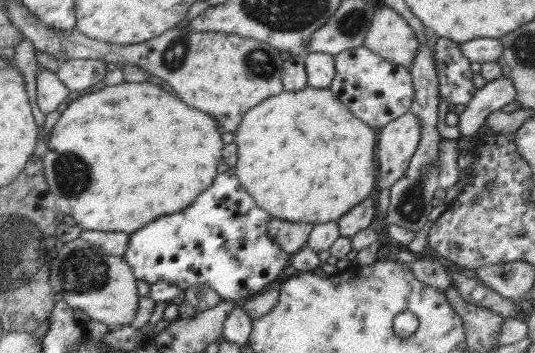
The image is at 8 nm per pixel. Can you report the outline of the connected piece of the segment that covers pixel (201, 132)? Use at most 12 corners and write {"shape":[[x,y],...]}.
{"shape":[[148,81],[83,93],[59,212],[132,234],[218,174],[216,121]]}

